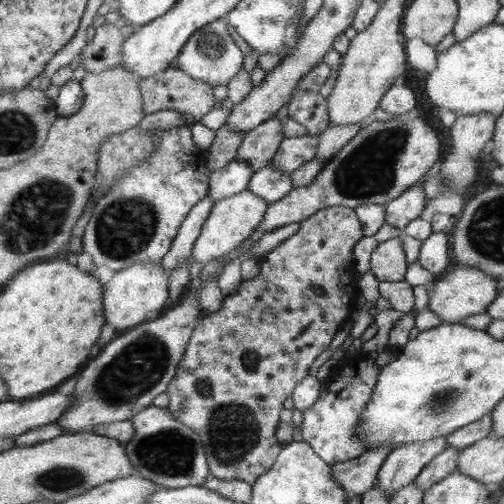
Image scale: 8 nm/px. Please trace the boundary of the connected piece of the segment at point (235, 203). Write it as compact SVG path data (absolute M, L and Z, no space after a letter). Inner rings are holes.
M247 188L230 197L215 202L212 211L202 225L198 238L194 241L191 257L199 263L206 264L213 258L221 258L226 253L232 252L239 244L258 228L268 211L264 199L254 195Z

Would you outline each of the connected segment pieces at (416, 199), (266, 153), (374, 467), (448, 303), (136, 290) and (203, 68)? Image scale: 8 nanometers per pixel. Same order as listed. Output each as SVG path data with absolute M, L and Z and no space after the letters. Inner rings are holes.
M414 184L398 196L398 199L384 205L385 223L403 231L408 223L421 215L427 202L428 199L426 199L423 186Z
M272 116L259 124L257 128L246 133L240 148L238 148L238 160L242 159L244 163L248 163L254 169L254 173L260 168L266 167L286 138L282 131L284 128L282 123L283 118L276 119L275 116Z
M383 444L352 460L331 465L333 477L341 484L348 500L375 486L379 468L390 451L389 444Z
M458 267L454 272L445 272L429 287L428 308L437 314L442 323L458 323L474 314L482 314L497 297L497 280L486 273L470 268Z
M161 260L158 263L131 265L116 272L110 282L102 285L105 322L111 324L117 334L120 334L134 328L135 325L160 316L166 309L168 285L169 274L162 269Z
M218 19L193 32L177 58L180 70L192 78L197 78L215 87L226 86L243 69L244 53L240 51L234 43L234 39L230 37L225 19Z

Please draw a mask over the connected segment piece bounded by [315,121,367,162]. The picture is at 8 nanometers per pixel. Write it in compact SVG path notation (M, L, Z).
M367 121L365 123L326 128L324 132L320 133L320 144L318 144L315 158L328 162L356 136L356 133L365 127L364 124L366 123Z

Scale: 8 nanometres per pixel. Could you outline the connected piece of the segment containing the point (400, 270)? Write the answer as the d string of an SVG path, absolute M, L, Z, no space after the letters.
M400 238L379 242L371 254L370 271L378 281L405 281L408 266Z

